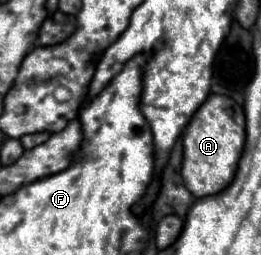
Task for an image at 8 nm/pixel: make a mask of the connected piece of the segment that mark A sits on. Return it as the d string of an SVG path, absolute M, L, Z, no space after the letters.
M209 95L207 101L195 111L183 133L183 167L181 177L185 187L195 197L205 197L223 191L235 171L245 145L245 117L241 107L225 95Z

